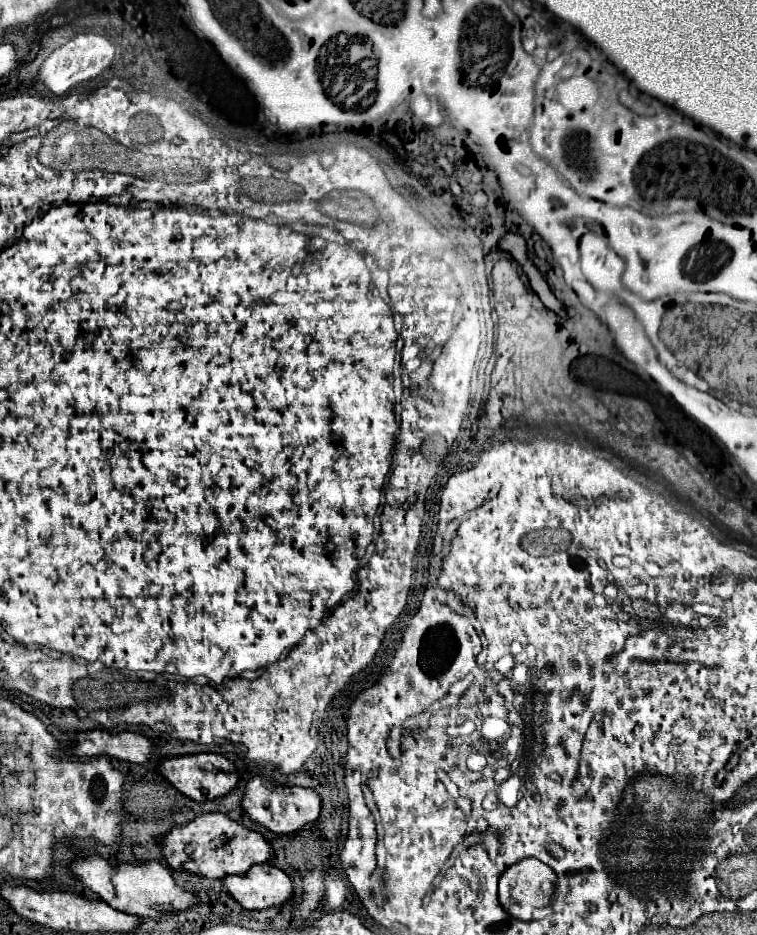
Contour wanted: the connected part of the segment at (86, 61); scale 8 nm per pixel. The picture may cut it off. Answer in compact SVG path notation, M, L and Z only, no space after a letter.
M83 33L83 35L73 37L59 49L55 49L43 61L37 75L39 75L39 81L47 87L47 91L51 91L55 95L63 95L71 87L75 87L87 79L95 79L99 73L103 73L111 65L113 55L115 55L115 47L111 45L111 41L107 37L97 35L97 33Z

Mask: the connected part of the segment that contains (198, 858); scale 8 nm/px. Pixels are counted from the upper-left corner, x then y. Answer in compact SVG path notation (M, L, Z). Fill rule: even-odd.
M205 813L195 817L185 827L173 827L161 843L163 857L169 867L185 869L213 879L223 879L225 875L243 875L251 865L267 863L273 853L271 843L261 833L233 821L225 813Z

